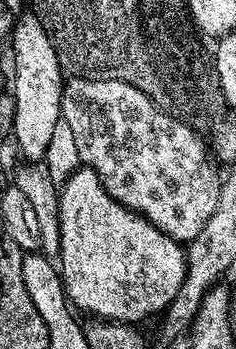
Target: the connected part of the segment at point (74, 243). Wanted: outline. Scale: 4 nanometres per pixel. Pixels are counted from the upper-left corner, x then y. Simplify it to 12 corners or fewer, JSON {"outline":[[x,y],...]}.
{"outline":[[93,169],[59,186],[60,278],[81,314],[163,314],[186,255]]}

